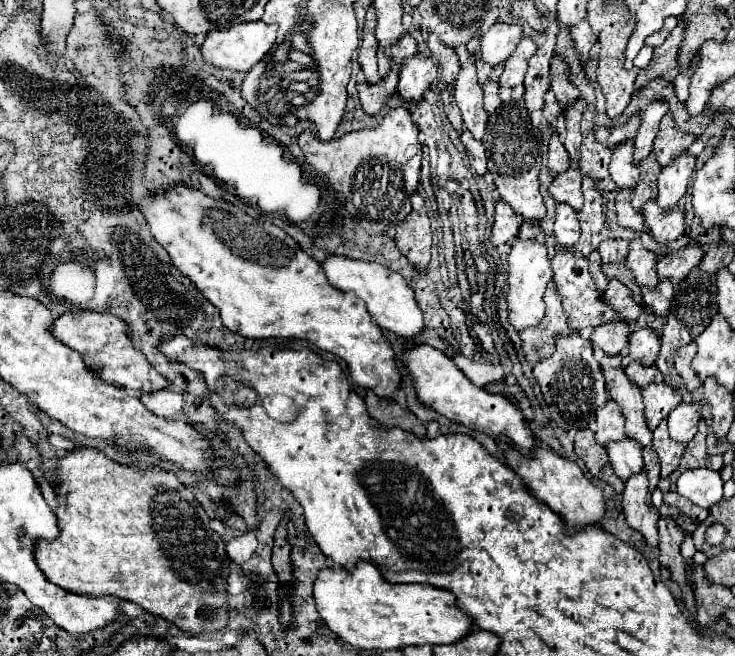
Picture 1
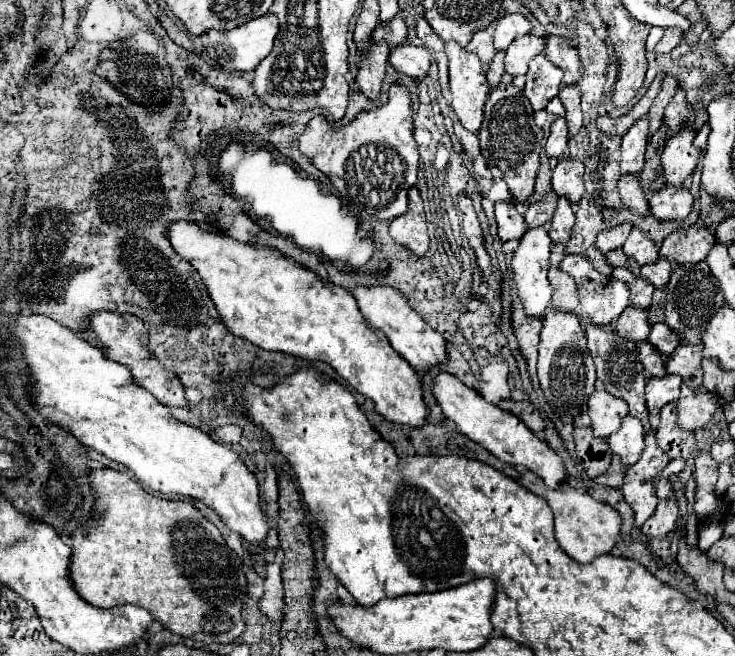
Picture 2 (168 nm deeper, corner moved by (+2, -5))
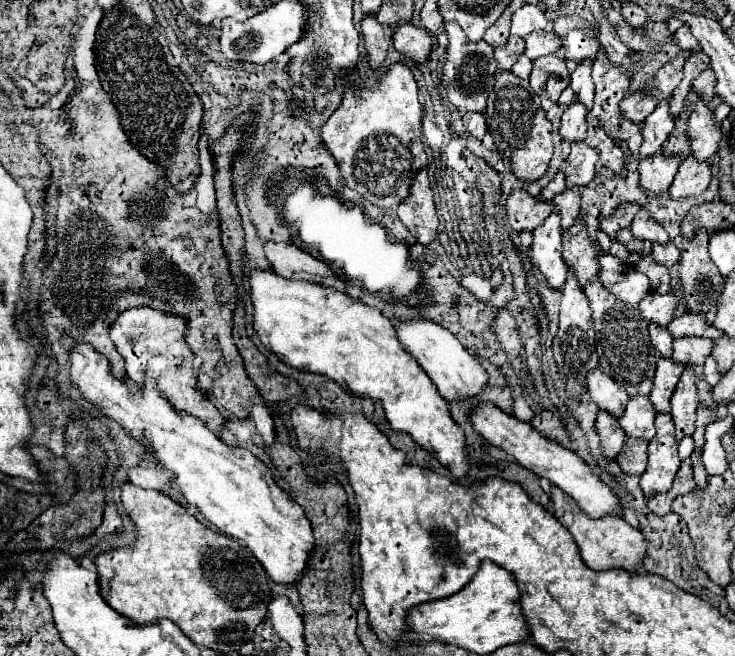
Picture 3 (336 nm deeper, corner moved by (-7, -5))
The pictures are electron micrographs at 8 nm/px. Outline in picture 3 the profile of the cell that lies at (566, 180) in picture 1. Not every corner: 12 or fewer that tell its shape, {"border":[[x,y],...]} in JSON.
{"border":[[573,142],[565,172],[567,188],[593,180],[597,152]]}

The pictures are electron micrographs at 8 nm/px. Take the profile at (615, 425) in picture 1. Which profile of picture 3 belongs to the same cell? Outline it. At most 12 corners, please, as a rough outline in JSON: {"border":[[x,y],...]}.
{"border":[[599,368],[587,376],[591,400],[615,418],[629,396]]}

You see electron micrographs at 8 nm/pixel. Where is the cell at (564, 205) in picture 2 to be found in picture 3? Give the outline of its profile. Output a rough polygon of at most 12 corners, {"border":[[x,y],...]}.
{"border":[[569,188],[553,198],[561,228],[569,230],[581,206],[579,188]]}

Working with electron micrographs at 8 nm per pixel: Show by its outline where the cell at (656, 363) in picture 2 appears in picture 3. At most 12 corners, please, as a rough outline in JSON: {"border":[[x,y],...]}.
{"border":[[649,326],[651,344],[663,358],[671,358],[667,328]]}

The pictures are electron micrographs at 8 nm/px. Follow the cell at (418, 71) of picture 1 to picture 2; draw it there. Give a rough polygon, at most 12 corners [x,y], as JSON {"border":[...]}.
{"border":[[404,42],[390,50],[394,70],[424,78],[430,50]]}

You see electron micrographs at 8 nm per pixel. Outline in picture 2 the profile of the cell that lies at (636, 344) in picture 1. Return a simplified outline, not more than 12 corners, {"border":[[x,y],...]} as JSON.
{"border":[[664,322],[652,326],[648,342],[670,356],[680,334]]}

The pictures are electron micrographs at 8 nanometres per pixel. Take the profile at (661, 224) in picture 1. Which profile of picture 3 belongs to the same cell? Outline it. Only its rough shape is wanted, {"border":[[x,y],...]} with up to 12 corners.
{"border":[[693,156],[681,162],[669,196],[703,194],[711,168]]}

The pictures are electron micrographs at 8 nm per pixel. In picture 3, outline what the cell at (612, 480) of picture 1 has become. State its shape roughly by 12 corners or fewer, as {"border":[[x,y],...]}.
{"border":[[627,438],[615,458],[625,474],[641,476],[647,440]]}

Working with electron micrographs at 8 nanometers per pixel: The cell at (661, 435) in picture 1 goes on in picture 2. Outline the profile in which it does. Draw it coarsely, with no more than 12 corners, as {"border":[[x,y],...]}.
{"border":[[676,402],[660,410],[656,442],[670,458],[688,460],[694,432],[678,426]]}

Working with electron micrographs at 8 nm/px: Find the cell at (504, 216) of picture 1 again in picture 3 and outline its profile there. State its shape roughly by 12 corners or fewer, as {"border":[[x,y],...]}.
{"border":[[525,190],[505,204],[509,226],[533,232],[555,210]]}

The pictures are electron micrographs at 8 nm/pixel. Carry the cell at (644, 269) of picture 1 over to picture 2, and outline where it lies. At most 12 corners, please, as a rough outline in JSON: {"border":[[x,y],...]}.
{"border":[[632,228],[624,254],[640,266],[658,258],[658,246],[640,228]]}

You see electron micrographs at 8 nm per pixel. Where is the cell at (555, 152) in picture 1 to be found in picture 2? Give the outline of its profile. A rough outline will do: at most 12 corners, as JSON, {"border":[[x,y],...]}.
{"border":[[564,118],[550,126],[546,154],[568,158],[568,126]]}

